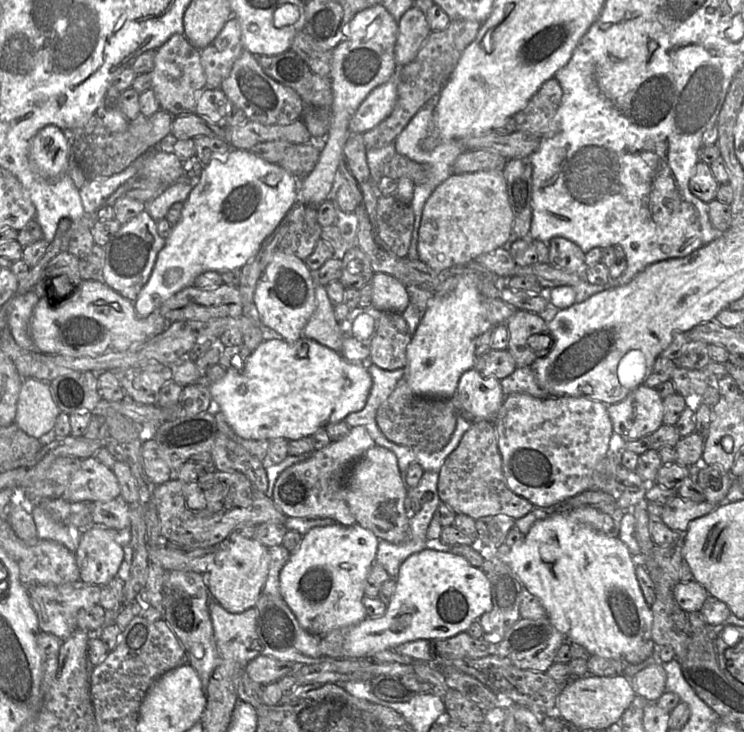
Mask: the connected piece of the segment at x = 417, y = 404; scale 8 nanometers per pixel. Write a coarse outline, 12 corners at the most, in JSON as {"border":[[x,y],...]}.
{"border":[[403,378],[379,406],[391,442],[437,452],[460,415],[456,396],[418,395]]}

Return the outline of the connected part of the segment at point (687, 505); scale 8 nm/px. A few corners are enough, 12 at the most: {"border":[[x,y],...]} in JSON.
{"border":[[675,495],[664,504],[661,520],[685,533],[691,521],[718,505]]}

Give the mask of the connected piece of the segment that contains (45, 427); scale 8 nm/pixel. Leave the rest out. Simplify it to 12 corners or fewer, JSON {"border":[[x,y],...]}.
{"border":[[23,379],[15,422],[40,438],[60,410],[49,382]]}

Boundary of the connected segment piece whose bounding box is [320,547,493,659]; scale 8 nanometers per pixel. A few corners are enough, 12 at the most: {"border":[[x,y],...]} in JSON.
{"border":[[425,547],[386,612],[320,639],[360,659],[466,632],[491,611],[481,568]]}

